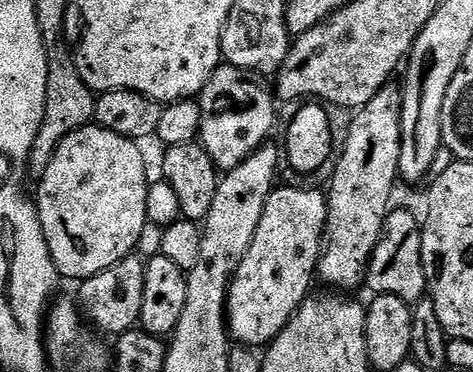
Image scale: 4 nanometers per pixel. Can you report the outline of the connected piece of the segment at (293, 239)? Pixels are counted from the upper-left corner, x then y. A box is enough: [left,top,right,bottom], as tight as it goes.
[228,186,328,348]

